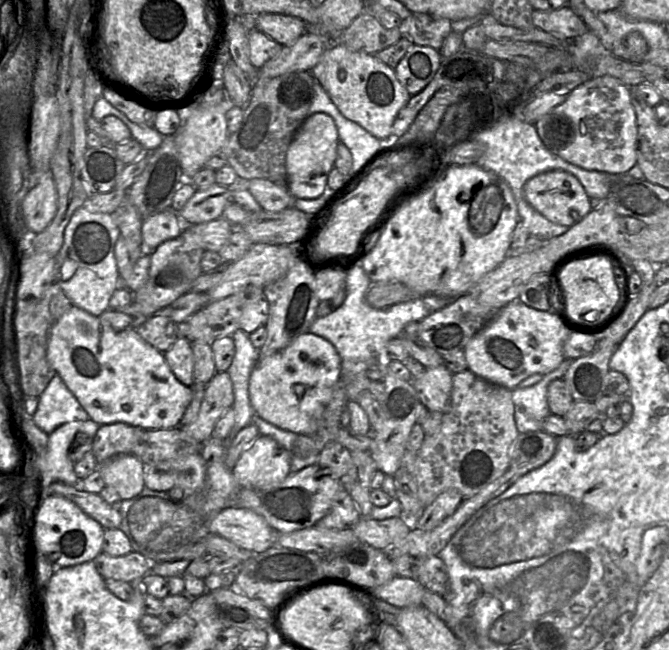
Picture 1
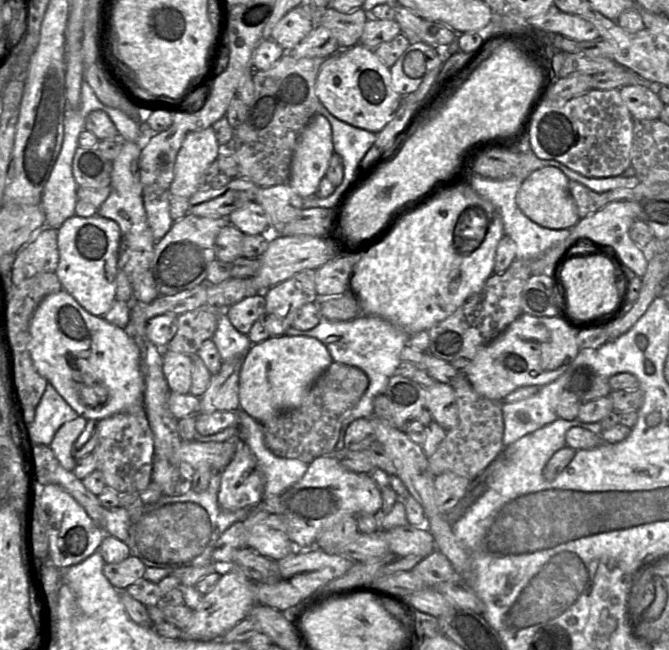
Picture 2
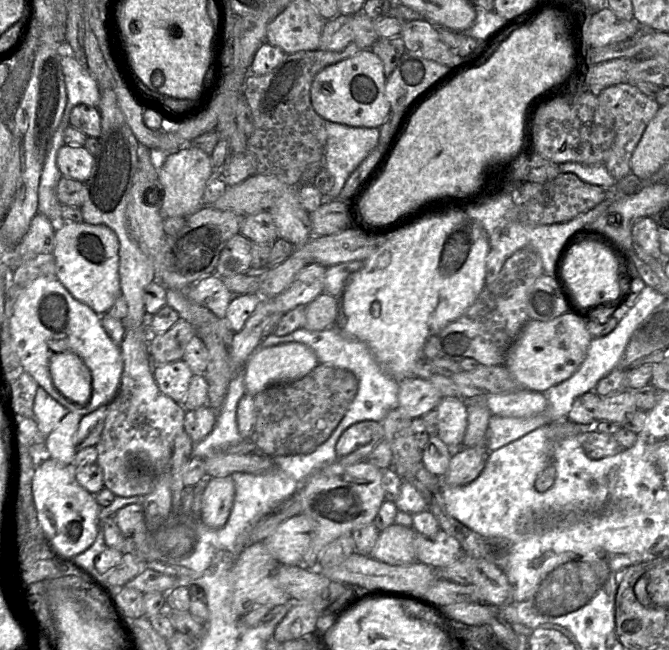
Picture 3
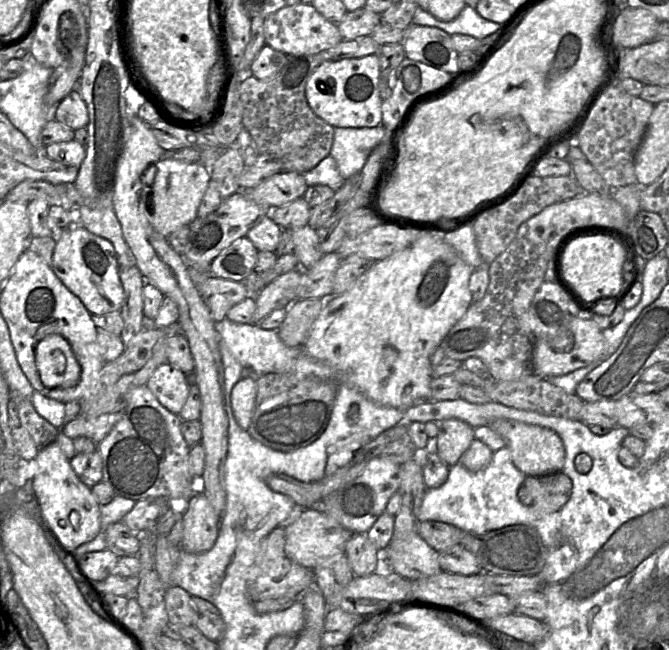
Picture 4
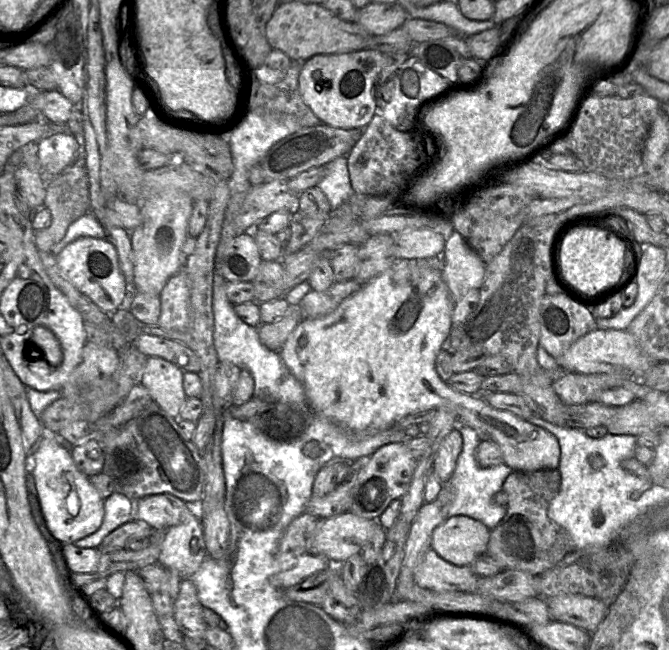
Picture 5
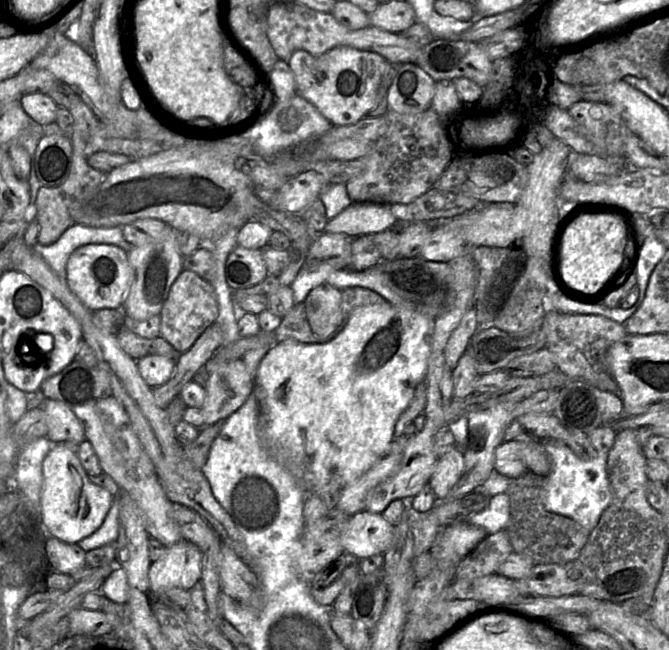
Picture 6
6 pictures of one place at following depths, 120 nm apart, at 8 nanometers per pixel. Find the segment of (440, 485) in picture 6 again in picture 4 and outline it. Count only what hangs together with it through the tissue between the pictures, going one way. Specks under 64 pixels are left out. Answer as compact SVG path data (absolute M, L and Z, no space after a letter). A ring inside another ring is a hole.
M460 419L441 421L439 431L435 437L435 451L438 456L452 467L459 463L462 455L474 439L474 430L471 425Z

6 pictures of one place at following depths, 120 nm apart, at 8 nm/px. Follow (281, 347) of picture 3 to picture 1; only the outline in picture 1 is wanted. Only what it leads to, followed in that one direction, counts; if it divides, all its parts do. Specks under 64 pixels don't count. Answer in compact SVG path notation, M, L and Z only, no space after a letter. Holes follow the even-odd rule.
M310 332L301 334L284 349L260 357L249 378L249 397L255 415L283 430L300 435L313 435L340 380L341 360L331 342Z

